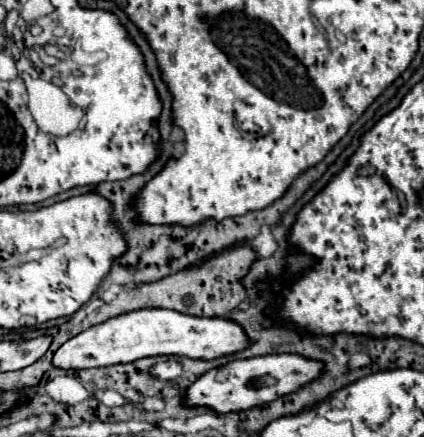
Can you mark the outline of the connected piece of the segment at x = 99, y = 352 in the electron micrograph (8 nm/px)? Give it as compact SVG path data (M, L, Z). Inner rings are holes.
M138 309L98 323L60 345L52 357L58 369L90 369L116 363L132 363L142 357L182 355L190 359L216 359L232 355L248 345L238 323L222 317L192 317L172 309Z

